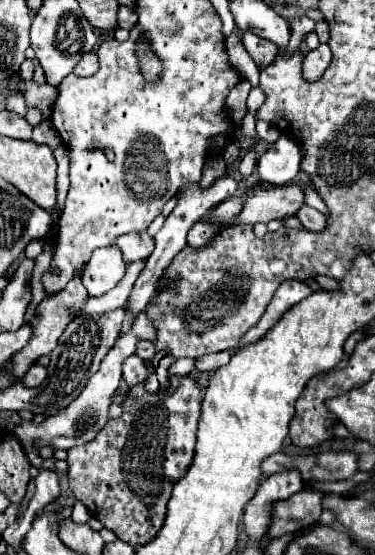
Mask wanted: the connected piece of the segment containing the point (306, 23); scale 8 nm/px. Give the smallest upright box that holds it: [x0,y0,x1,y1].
[285,16,316,56]

